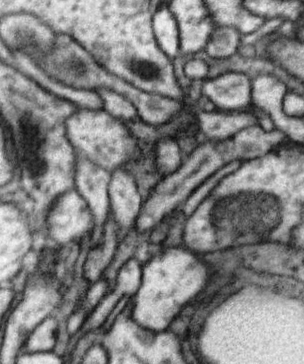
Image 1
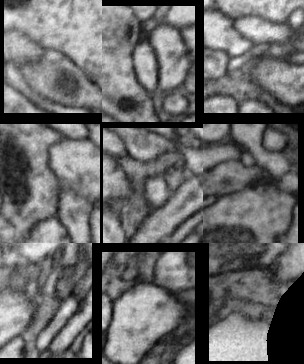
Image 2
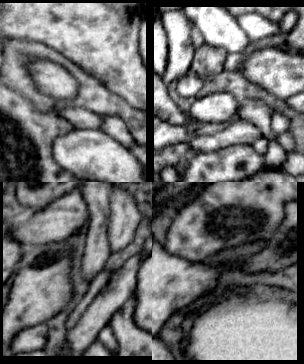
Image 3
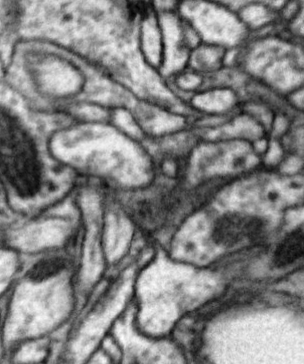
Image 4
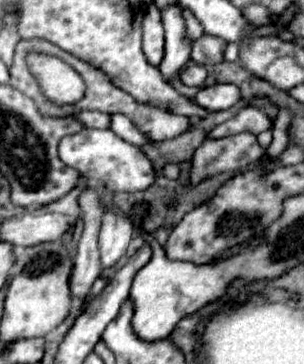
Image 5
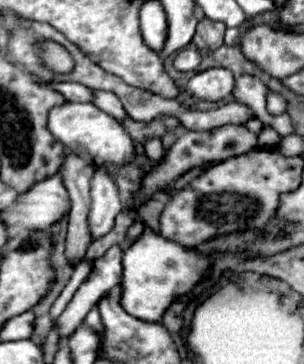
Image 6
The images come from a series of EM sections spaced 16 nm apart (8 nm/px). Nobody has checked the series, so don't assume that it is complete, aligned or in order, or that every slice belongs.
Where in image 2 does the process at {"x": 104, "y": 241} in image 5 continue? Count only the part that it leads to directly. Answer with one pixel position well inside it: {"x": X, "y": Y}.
{"x": 109, "y": 235}

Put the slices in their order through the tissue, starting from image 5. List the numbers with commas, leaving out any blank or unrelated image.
5, 4, 3, 6, 2, 1

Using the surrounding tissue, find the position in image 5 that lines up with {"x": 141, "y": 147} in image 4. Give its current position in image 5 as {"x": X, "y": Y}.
{"x": 138, "y": 151}

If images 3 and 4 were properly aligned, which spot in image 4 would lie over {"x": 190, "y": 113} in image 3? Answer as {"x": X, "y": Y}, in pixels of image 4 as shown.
{"x": 190, "y": 104}

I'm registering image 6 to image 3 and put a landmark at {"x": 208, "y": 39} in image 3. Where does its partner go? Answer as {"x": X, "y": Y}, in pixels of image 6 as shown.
{"x": 209, "y": 13}

